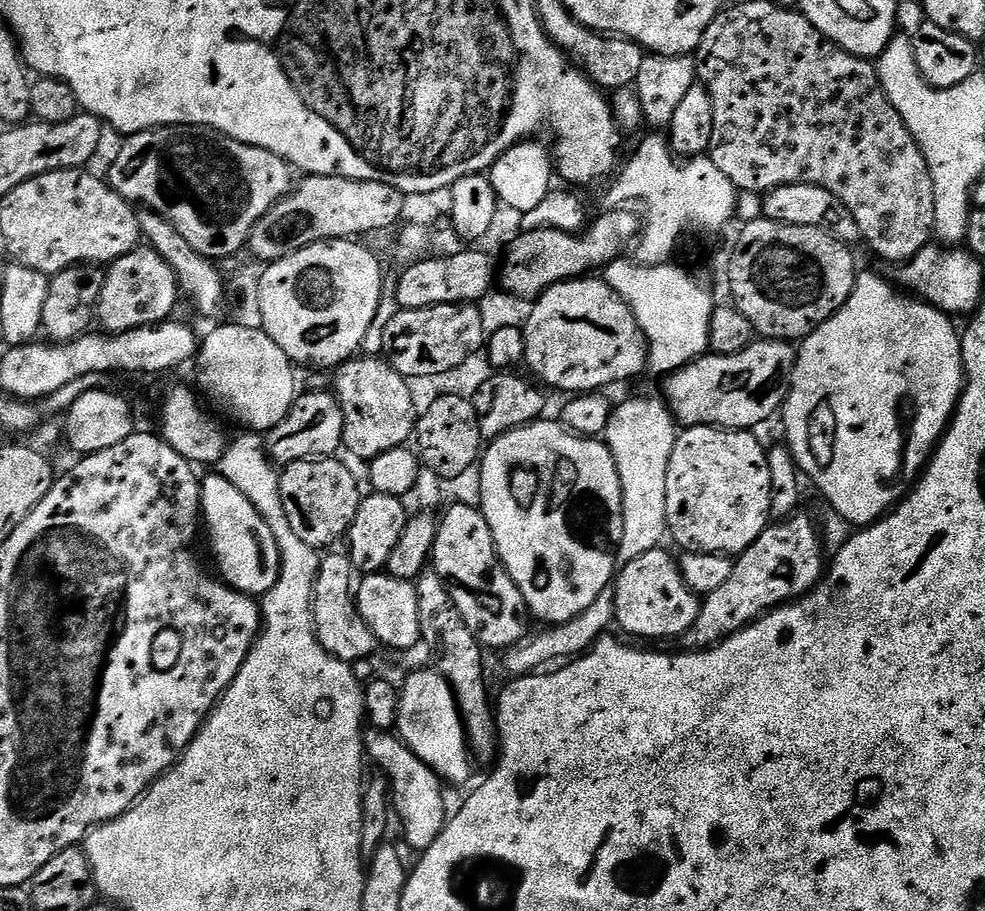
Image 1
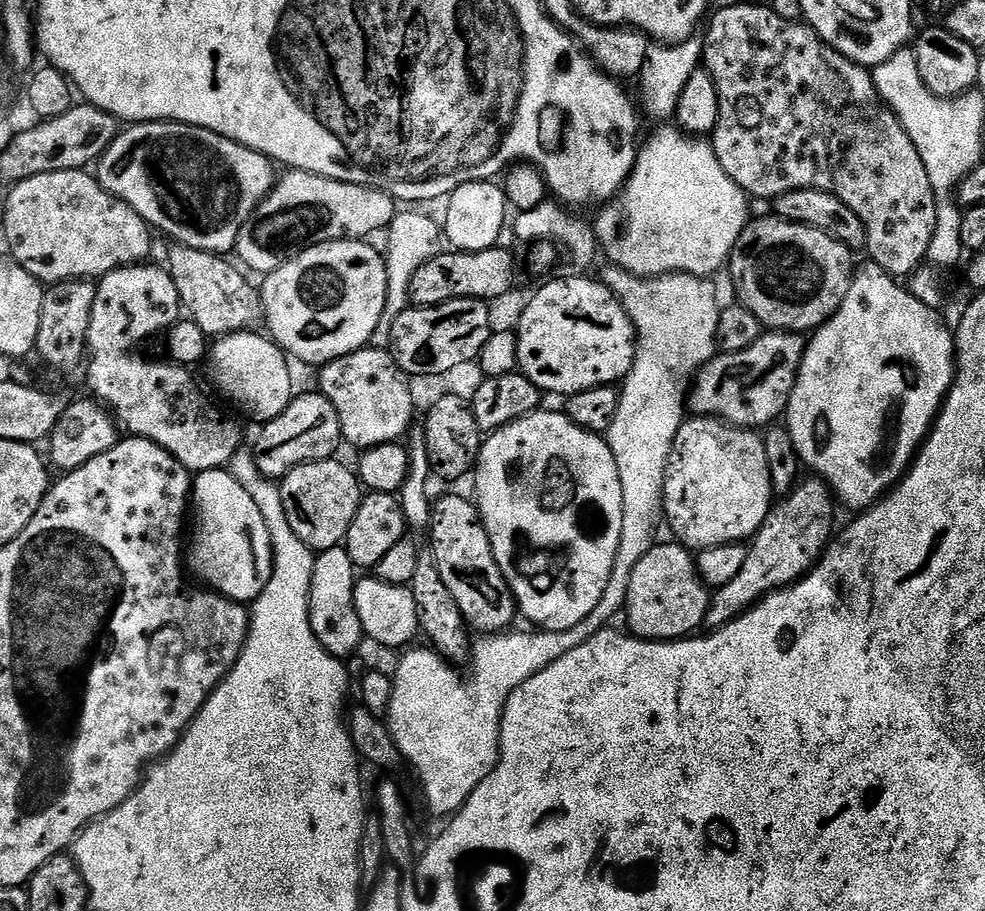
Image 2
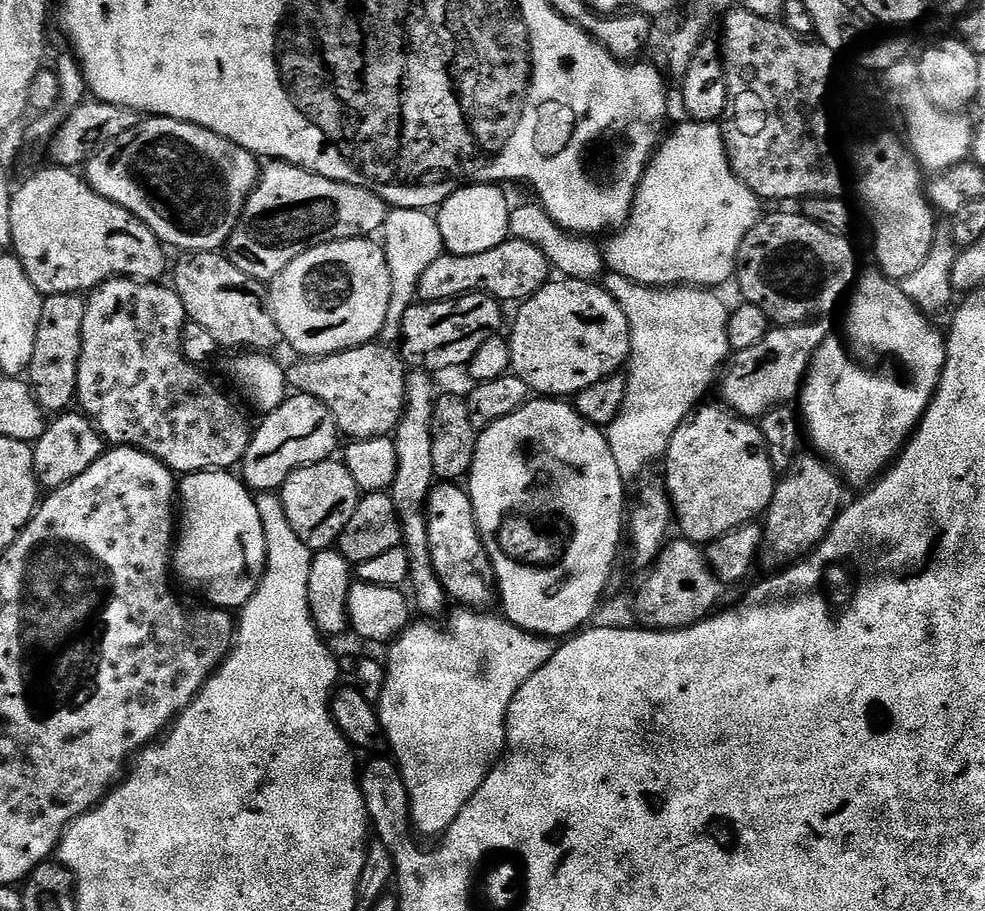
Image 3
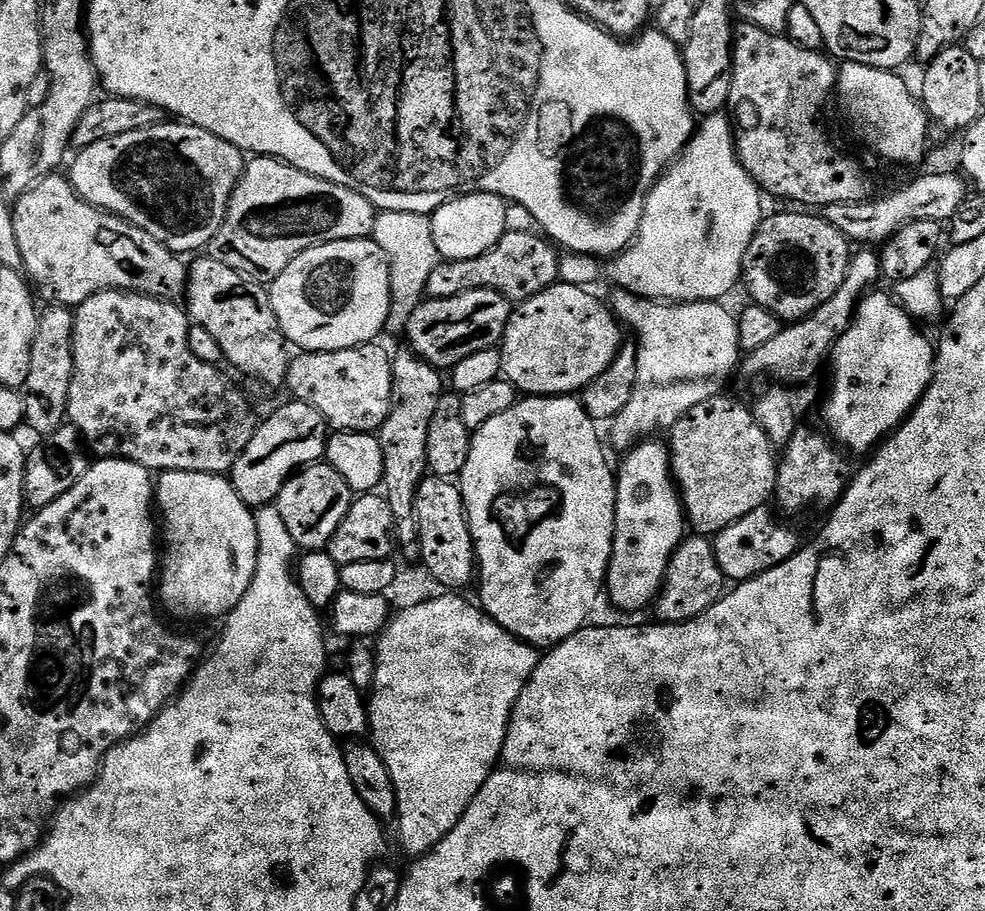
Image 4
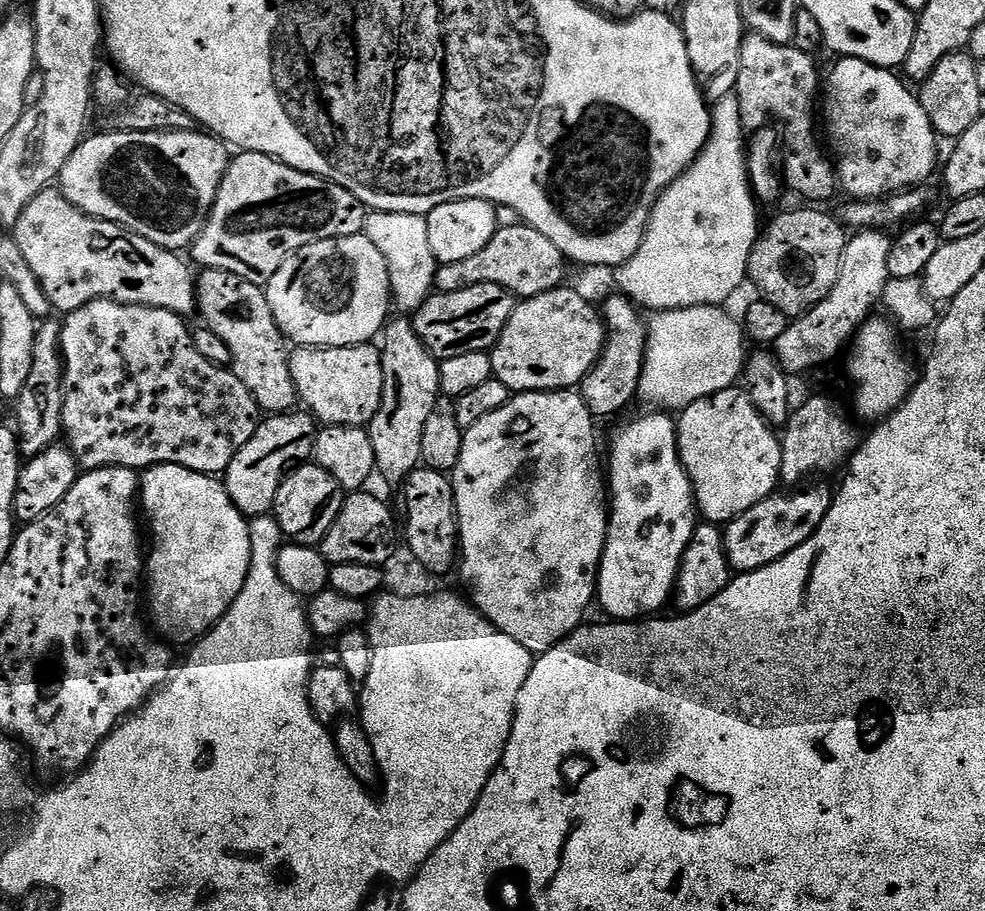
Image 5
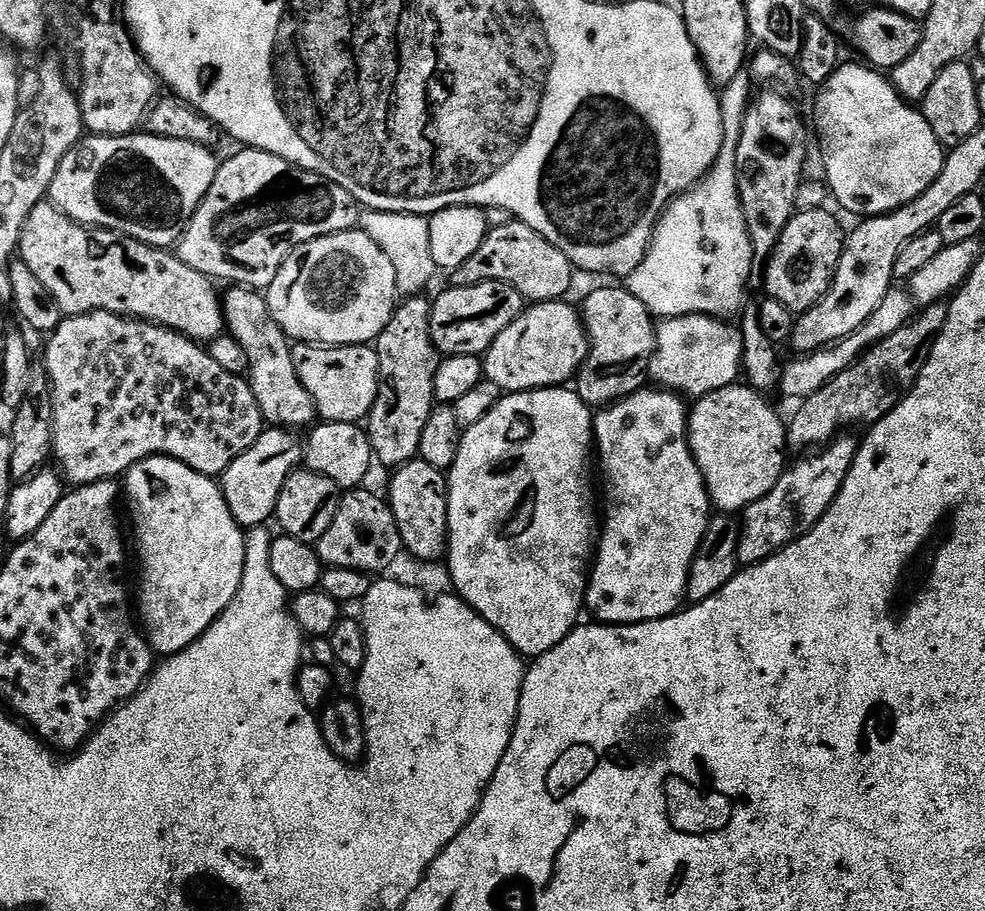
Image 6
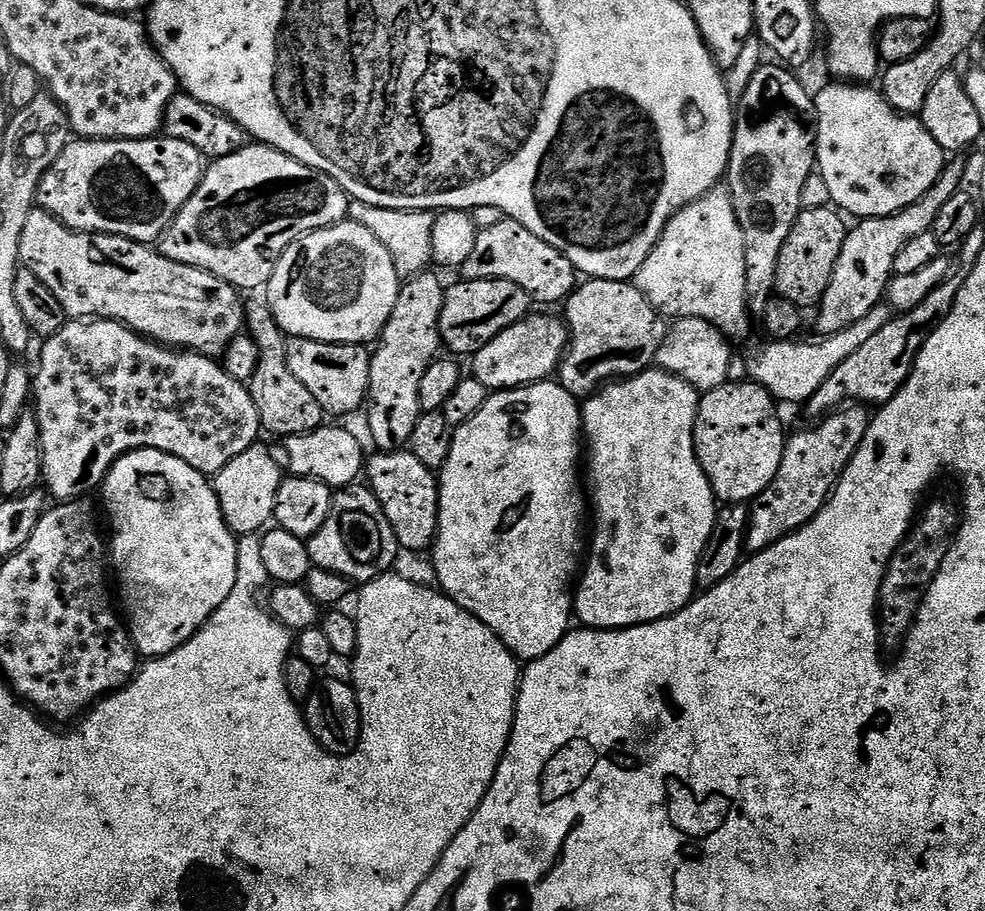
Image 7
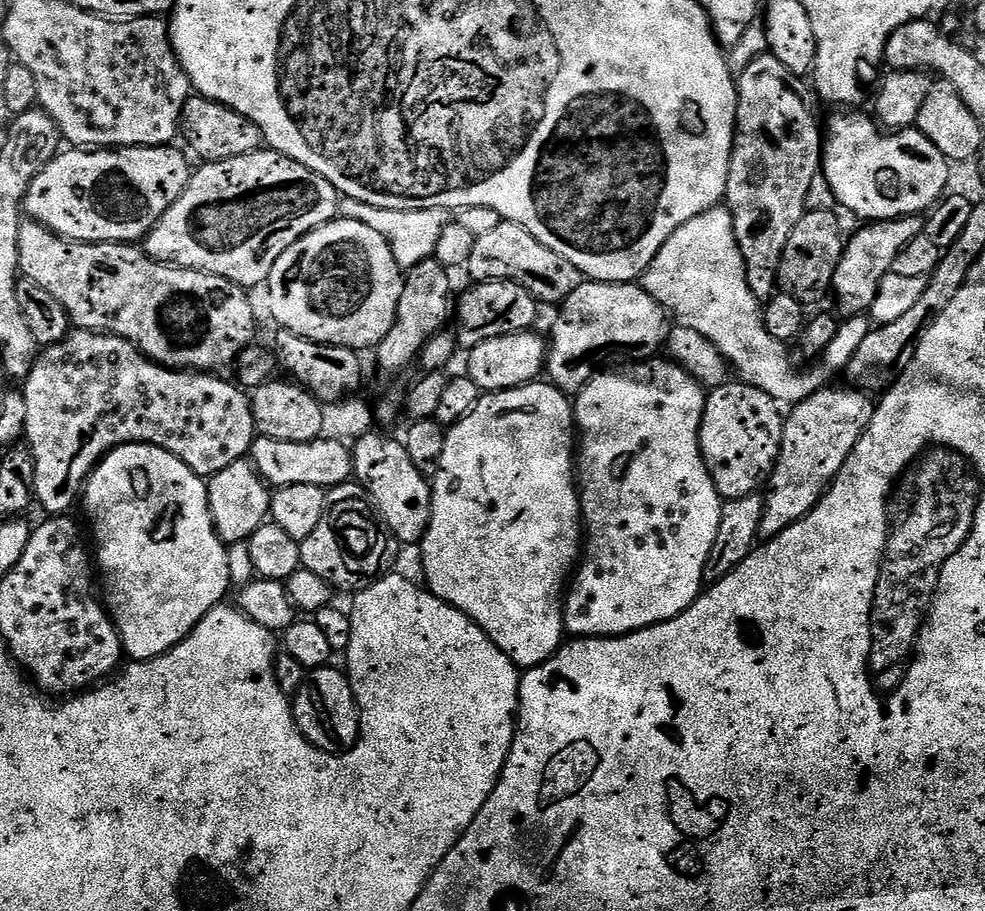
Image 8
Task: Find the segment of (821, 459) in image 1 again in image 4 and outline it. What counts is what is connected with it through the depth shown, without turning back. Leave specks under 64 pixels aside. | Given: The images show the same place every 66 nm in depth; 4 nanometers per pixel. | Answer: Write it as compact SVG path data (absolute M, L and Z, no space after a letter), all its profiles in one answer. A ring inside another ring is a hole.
M869 291L857 304L852 325L843 332L830 353L832 389L829 390L828 401L824 404L824 420L828 423L826 428L832 439L849 453L871 453L912 415L917 402L930 386L932 371L936 365L933 341L931 344L916 329L919 328L917 321L907 316L889 293L887 296L884 292L876 291Z

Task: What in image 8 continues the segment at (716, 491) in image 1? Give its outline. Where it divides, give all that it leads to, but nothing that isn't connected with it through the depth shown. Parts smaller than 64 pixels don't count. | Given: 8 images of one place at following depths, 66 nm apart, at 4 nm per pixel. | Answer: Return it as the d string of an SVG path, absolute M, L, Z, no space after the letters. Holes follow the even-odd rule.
M725 382L707 393L700 427L700 453L724 500L759 493L780 457L785 413L770 394L743 382Z

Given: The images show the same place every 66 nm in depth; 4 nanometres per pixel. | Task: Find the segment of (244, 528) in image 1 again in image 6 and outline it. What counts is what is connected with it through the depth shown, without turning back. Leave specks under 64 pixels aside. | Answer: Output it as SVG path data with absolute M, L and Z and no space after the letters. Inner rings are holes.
M151 456L125 472L122 496L125 501L128 499L128 508L132 511L136 556L140 559L139 623L157 657L177 656L223 614L230 602L234 602L234 594L238 594L238 586L242 586L245 529L230 514L221 485L213 477L203 476L169 456Z

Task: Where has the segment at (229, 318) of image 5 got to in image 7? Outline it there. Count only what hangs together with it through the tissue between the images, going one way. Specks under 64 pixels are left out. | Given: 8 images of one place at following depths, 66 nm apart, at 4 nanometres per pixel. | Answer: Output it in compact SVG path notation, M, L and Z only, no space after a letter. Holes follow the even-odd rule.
M267 306L248 308L246 312L246 328L253 342L260 351L256 377L252 379L250 391L254 398L254 406L258 410L261 429L265 433L273 432L279 438L304 436L325 423L326 413L318 401L298 378L290 371L286 362L286 334L278 326L272 309Z

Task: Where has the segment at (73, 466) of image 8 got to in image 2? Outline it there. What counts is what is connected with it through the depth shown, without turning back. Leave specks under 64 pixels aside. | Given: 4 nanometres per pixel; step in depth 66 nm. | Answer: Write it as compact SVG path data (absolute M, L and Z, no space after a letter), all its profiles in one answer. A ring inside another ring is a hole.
M141 262L138 264L127 264L124 268L115 268L113 272L99 277L96 284L96 297L94 298L94 306L90 310L90 330L88 331L88 342L86 345L86 369L88 368L88 388L93 397L99 403L103 404L109 412L116 418L117 425L128 436L137 436L138 438L146 438L150 442L154 442L158 446L162 446L162 450L166 450L174 458L178 458L178 462L182 462L182 466L187 468L189 473L199 474L206 470L214 470L215 468L224 468L231 465L232 459L236 452L241 451L240 444L240 428L228 416L223 416L218 409L212 405L212 400L196 385L196 380L191 376L189 369L182 364L174 364L167 358L161 360L147 360L142 353L136 352L143 346L147 340L152 340L156 335L167 333L168 329L181 319L182 309L180 307L180 295L178 294L178 286L174 286L174 278L169 274L167 267L160 268L153 262Z

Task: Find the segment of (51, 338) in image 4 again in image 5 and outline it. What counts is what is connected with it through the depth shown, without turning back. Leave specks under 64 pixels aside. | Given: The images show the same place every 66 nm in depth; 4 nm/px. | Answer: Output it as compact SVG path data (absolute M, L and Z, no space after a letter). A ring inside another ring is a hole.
M49 318L37 327L33 344L33 365L21 394L14 400L21 457L42 454L61 439L62 402L64 401L64 358L60 355L61 321Z

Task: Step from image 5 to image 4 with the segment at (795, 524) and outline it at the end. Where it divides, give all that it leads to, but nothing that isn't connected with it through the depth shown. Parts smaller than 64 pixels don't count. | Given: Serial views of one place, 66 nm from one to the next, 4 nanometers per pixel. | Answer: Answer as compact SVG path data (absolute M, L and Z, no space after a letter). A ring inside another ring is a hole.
M768 506L750 510L750 514L746 514L746 518L738 518L738 522L734 522L730 526L726 526L726 530L716 533L712 540L712 549L725 581L739 582L758 578L758 574L776 568L782 562L790 559L794 553L800 551L802 541L800 541L799 534L790 525L776 520L775 514L777 515Z

